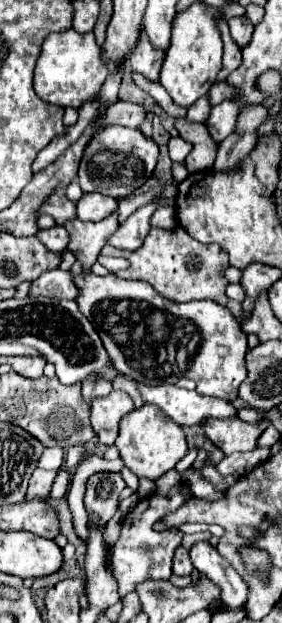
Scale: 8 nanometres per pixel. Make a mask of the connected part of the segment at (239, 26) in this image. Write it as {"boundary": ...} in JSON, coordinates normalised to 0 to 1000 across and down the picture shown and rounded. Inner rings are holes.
{"boundary":[[[823,27],[809,34],[809,40],[816,40],[816,56],[844,75],[858,75],[858,72],[872,72],[872,66],[887,66],[894,37],[872,27]]]}

